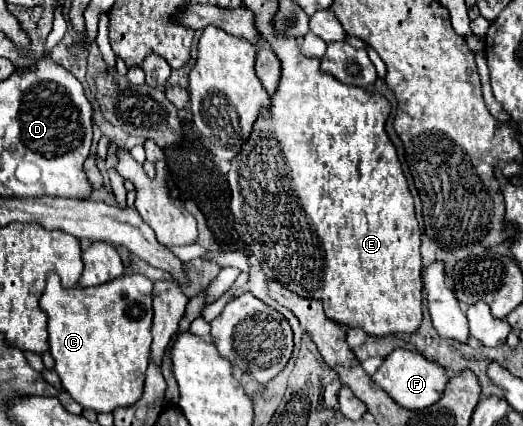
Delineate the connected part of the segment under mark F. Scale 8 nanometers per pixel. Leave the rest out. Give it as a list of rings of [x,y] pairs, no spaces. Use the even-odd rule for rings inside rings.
[[[393,350],[381,368],[373,374],[373,380],[403,408],[407,410],[423,410],[431,404],[435,404],[445,390],[445,384],[449,382],[449,372],[433,360],[427,360],[423,354],[413,352],[413,350]]]

